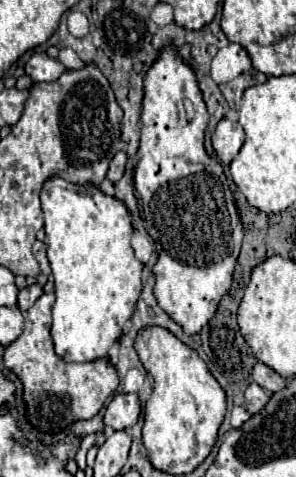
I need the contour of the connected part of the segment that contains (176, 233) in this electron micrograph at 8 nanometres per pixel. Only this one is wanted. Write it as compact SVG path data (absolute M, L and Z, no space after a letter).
M162 49L156 63L146 73L144 91L142 135L138 165L134 171L134 189L144 227L154 239L158 253L158 263L154 265L154 297L158 305L184 329L186 335L194 335L200 333L200 329L212 319L212 313L216 313L220 299L232 287L232 273L242 247L244 227L222 165L216 159L208 157L204 149L208 111L194 71L174 49Z

